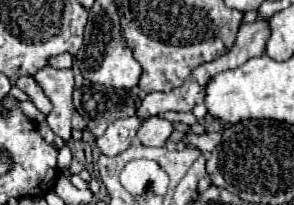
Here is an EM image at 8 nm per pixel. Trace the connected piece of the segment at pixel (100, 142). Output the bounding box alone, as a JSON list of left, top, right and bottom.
[96,117,142,157]

